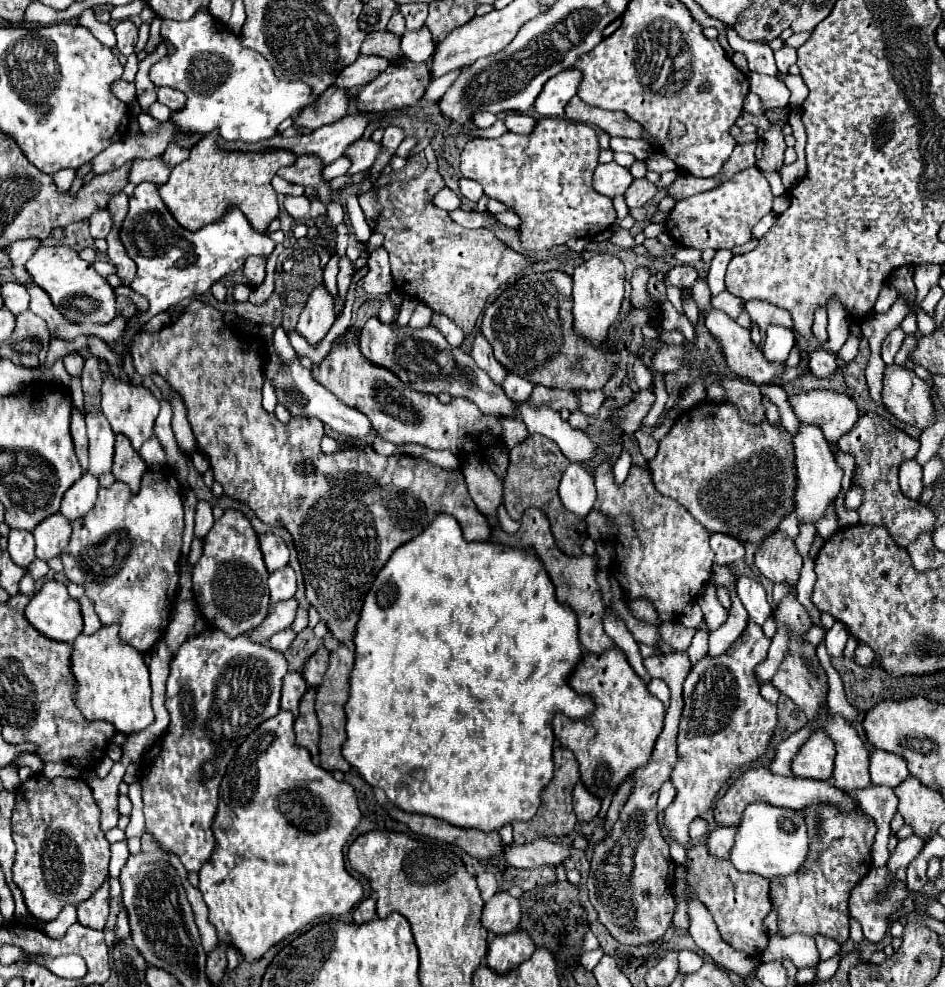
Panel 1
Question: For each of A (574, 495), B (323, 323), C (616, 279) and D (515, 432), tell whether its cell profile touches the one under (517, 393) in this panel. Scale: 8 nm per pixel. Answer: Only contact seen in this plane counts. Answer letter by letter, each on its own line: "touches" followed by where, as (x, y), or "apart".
A: apart
B: apart
C: apart
D: apart

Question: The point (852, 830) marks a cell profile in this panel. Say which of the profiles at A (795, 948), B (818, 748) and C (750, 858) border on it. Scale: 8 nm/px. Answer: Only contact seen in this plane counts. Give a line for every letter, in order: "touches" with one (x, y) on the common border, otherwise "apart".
A: touches (798, 932)
B: apart
C: touches (807, 848)

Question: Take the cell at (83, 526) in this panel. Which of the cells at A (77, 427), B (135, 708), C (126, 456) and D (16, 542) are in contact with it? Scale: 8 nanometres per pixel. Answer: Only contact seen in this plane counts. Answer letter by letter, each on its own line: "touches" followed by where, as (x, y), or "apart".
A: apart
B: touches (120, 639)
C: touches (130, 487)
D: apart

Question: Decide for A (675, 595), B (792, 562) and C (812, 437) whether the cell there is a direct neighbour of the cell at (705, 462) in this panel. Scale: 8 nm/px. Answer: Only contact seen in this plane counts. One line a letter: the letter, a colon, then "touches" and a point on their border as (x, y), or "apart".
A: touches (677, 502)
B: touches (765, 536)
C: touches (795, 470)

